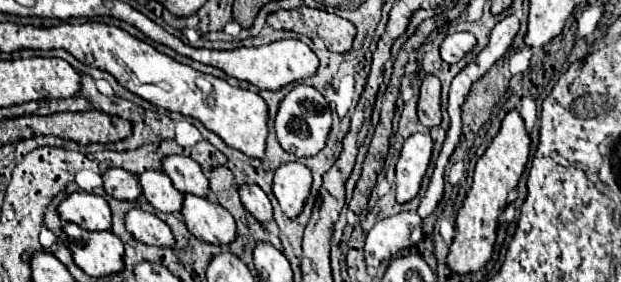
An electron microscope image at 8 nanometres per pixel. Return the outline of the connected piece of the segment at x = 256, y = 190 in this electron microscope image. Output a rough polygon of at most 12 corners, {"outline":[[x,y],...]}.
{"outline":[[244,184],[240,200],[260,222],[272,220],[272,204],[258,184]]}

